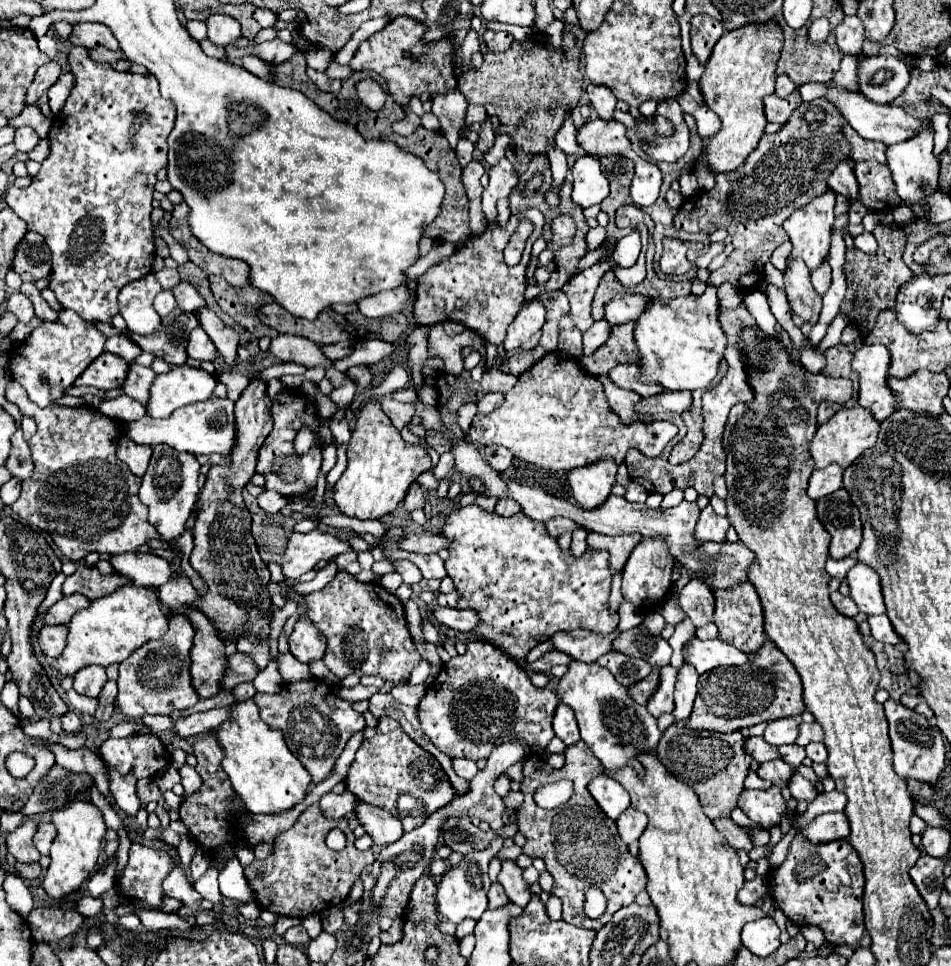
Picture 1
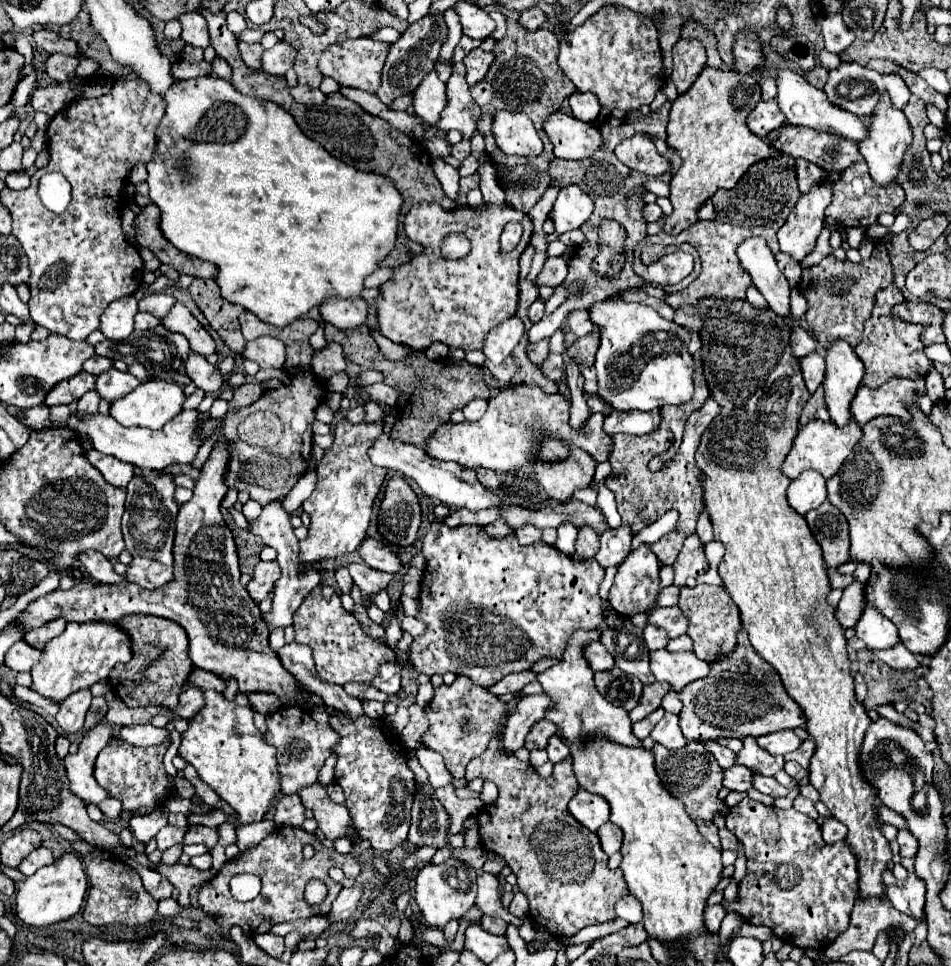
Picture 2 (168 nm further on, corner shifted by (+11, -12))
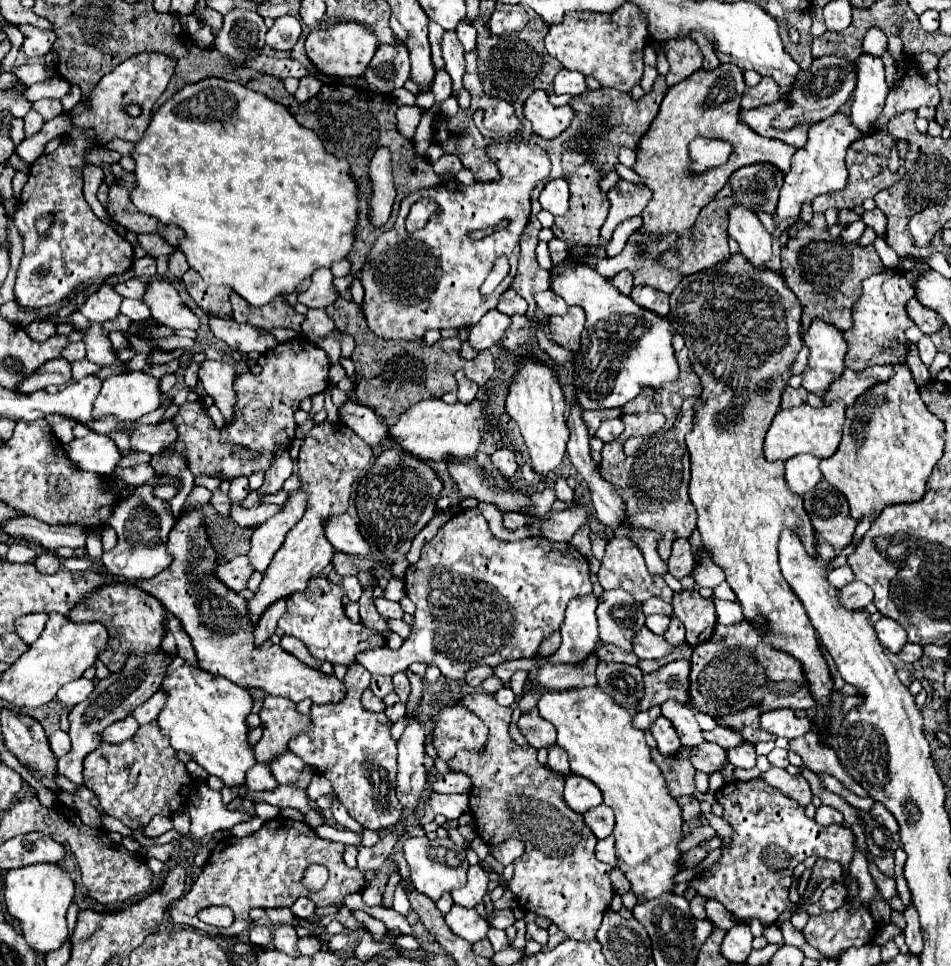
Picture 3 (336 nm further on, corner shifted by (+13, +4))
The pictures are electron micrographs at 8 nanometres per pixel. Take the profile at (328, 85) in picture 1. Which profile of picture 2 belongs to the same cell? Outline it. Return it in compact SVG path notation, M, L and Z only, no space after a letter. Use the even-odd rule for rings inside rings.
M295 86L295 88L291 88L291 96L299 104L323 104L325 98L327 98L321 90L313 90L309 86Z

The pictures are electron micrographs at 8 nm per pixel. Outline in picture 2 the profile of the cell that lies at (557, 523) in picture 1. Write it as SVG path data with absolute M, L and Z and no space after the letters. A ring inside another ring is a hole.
M533 526L515 528L515 536L517 536L517 540L519 540L523 546L529 546L529 544L539 542L539 538L541 538L541 528L533 528Z

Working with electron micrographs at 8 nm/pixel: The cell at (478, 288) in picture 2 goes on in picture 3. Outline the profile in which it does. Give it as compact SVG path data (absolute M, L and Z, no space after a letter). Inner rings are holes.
M497 142L487 148L487 154L495 160L497 168L501 170L501 180L475 182L471 186L463 186L459 182L441 182L435 188L423 188L417 192L411 192L409 196L403 198L403 202L399 206L399 214L397 214L393 230L383 232L375 240L375 244L367 256L367 264L363 264L363 268L361 268L361 282L365 288L365 318L367 318L369 328L377 336L383 336L387 340L419 340L431 328L435 328L435 330L471 328L479 322L479 318L487 310L493 310L497 306L499 296L511 286L511 282L517 274L519 236L531 216L531 190L535 188L537 182L541 182L543 178L549 176L549 158L543 152L543 148L525 144L525 142ZM425 196L433 198L439 204L441 212L437 216L431 216L431 220L427 222L427 226L423 230L409 234L405 230L405 218L407 218L411 206ZM503 218L511 220L511 224L507 228L497 230L479 242L471 242L467 238L469 230L493 228ZM499 256L509 258L511 270L505 276L505 280L495 288L495 292L487 300L483 300L479 294L479 288L481 288L483 280L489 276L489 272L493 270L493 264Z

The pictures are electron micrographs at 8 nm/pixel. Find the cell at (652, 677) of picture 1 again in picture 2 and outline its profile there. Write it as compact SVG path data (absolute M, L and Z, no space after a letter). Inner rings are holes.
M653 682L653 684L645 686L645 688L643 688L643 696L641 696L637 708L633 708L633 710L629 712L631 720L637 722L637 720L649 716L651 712L655 712L655 710L661 706L663 696L665 696L665 688L663 688L661 682Z

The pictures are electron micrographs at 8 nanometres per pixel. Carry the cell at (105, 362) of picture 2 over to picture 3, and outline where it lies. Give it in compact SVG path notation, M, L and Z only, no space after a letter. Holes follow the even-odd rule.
M73 342L71 346L67 346L67 352L63 352L63 358L67 358L69 362L85 360L85 344L83 342Z

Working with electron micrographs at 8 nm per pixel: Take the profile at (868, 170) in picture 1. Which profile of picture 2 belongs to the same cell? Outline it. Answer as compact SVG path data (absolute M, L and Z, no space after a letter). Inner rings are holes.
M857 162L851 164L849 168L845 168L839 174L839 180L833 188L833 202L827 208L825 216L831 220L839 220L843 222L847 228L849 226L873 226L877 224L879 214L883 212L895 212L905 200L905 192L899 184L889 184L887 188L881 188L879 184L873 184L873 178L869 176L869 168L865 162Z

